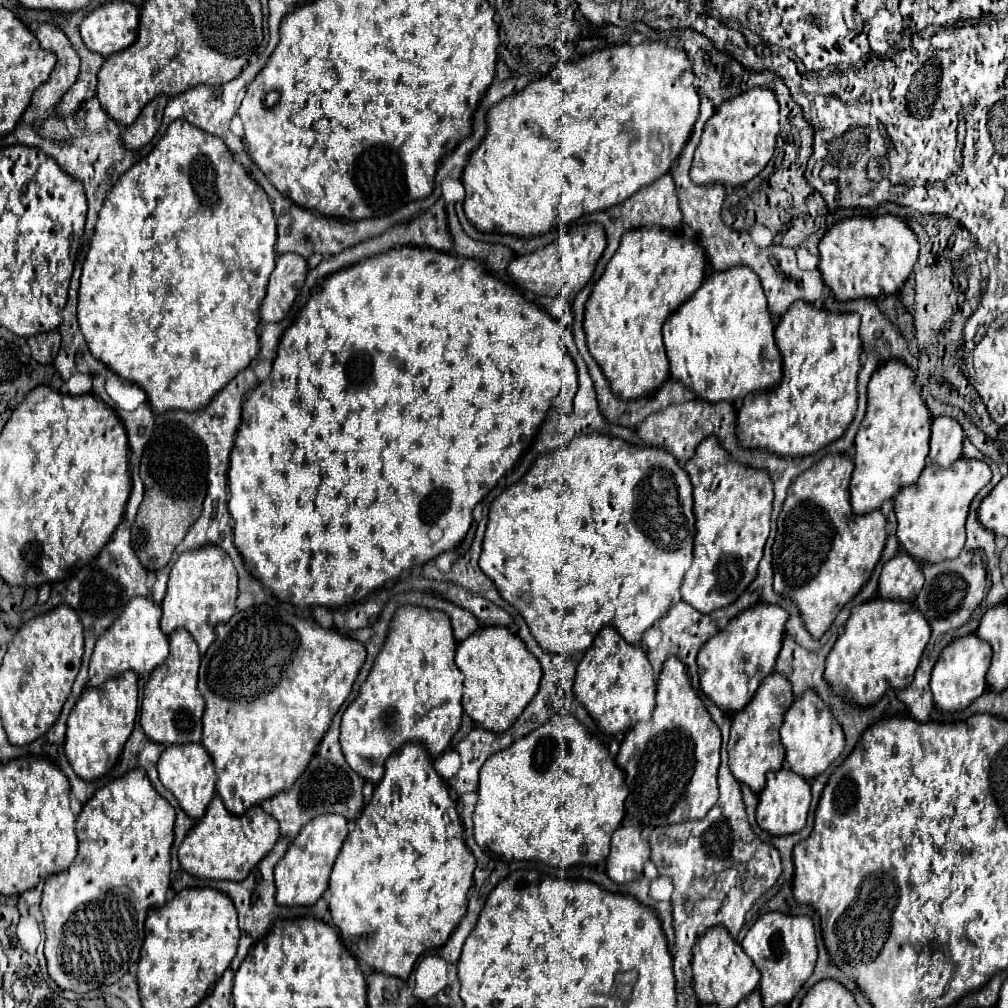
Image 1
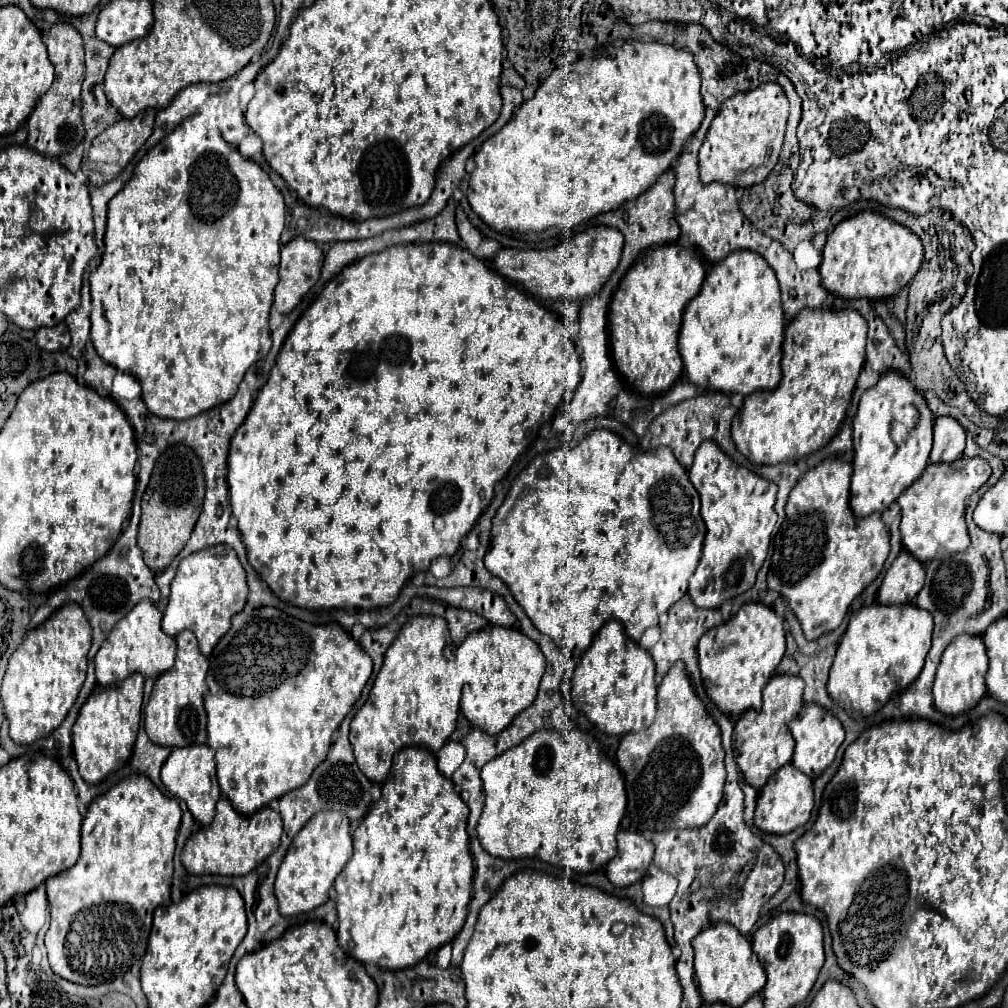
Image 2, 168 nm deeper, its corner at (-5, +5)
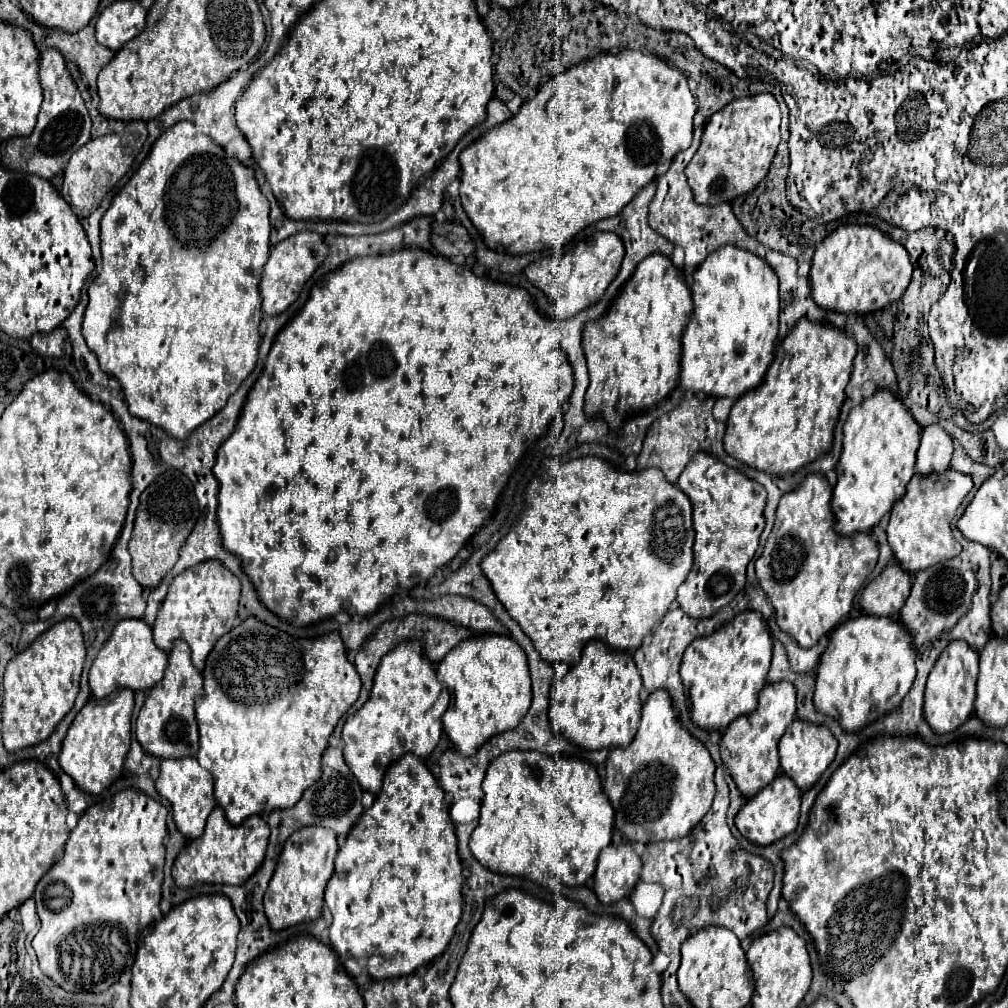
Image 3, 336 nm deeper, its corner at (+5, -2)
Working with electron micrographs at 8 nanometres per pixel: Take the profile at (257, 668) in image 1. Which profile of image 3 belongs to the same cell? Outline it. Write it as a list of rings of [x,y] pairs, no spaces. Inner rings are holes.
[[[248,617],[238,627],[234,627],[230,633],[226,633],[224,637],[218,639],[218,643],[214,645],[214,649],[210,651],[210,655],[206,659],[206,667],[204,667],[202,675],[204,675],[204,691],[206,693],[196,699],[196,721],[198,721],[198,729],[200,729],[200,749],[198,749],[196,759],[214,777],[214,795],[216,795],[218,805],[224,809],[226,819],[232,825],[240,825],[244,819],[248,819],[252,815],[260,815],[264,811],[274,811],[274,809],[294,807],[300,801],[302,793],[320,779],[320,775],[322,775],[320,759],[322,759],[324,749],[328,747],[328,737],[334,731],[338,719],[358,699],[360,689],[362,689],[360,675],[358,675],[356,667],[348,661],[342,637],[334,631],[334,633],[330,633],[326,637],[312,639],[312,641],[310,639],[296,639],[296,637],[290,637],[288,633],[276,629],[276,627],[268,627],[266,623],[262,623],[262,621],[254,619],[254,617]]]

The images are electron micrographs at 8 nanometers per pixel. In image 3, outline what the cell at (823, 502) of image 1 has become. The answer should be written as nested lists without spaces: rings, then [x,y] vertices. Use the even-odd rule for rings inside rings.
[[[818,473],[808,475],[798,489],[782,495],[776,509],[776,523],[764,547],[764,555],[760,555],[760,561],[756,561],[756,575],[776,611],[778,627],[782,627],[782,631],[794,637],[800,647],[816,645],[820,637],[830,633],[848,617],[856,593],[866,583],[866,577],[874,571],[878,561],[878,547],[870,533],[838,535],[834,531],[830,499],[832,487],[826,477]]]

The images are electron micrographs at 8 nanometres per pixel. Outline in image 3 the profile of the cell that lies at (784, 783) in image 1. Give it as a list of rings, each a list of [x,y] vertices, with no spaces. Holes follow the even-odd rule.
[[[778,775],[758,795],[746,801],[746,805],[736,815],[734,823],[748,841],[756,845],[772,845],[774,841],[790,835],[798,827],[798,817],[800,817],[800,791],[798,787],[794,787],[790,777]]]

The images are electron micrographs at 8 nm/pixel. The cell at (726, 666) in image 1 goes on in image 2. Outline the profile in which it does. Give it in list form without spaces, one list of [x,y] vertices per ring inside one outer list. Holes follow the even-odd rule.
[[[750,602],[744,604],[736,616],[722,626],[708,630],[700,642],[699,667],[706,694],[728,716],[738,716],[746,710],[758,710],[762,704],[762,688],[774,674],[786,652],[784,620],[772,606]]]

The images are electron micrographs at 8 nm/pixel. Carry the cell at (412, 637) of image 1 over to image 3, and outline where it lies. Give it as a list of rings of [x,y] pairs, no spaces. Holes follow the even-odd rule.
[[[406,641],[400,643],[396,649],[392,649],[388,655],[384,655],[382,663],[378,665],[368,703],[360,711],[356,711],[354,717],[348,717],[342,729],[342,739],[346,743],[344,761],[358,779],[360,787],[372,795],[378,795],[378,791],[382,789],[382,777],[394,759],[400,759],[406,753],[414,753],[420,759],[426,759],[440,741],[442,715],[448,709],[448,703],[450,703],[450,695],[446,687],[440,685],[436,671],[432,663],[424,657],[420,643]]]

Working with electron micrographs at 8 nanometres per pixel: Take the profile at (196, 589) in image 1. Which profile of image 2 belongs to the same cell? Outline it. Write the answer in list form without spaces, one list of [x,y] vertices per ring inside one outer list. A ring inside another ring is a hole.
[[[214,546],[184,558],[170,584],[170,598],[164,610],[162,630],[168,636],[176,636],[182,630],[192,630],[198,638],[200,652],[208,656],[216,642],[228,632],[230,618],[242,612],[248,596],[246,572],[238,562],[238,556],[228,546]]]

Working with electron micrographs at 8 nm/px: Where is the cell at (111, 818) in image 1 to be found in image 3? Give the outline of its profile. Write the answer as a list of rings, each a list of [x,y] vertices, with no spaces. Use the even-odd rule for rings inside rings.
[[[124,789],[116,793],[112,801],[88,807],[70,833],[60,859],[36,885],[36,907],[42,927],[32,939],[32,947],[38,955],[40,969],[64,991],[106,991],[132,967],[138,935],[144,927],[163,917],[158,903],[161,901],[166,813],[162,803],[134,789]]]

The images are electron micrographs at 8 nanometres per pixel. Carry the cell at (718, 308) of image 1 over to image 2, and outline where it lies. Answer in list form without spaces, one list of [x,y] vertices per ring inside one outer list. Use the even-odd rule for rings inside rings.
[[[750,250],[732,252],[718,262],[706,276],[700,294],[686,306],[678,336],[678,348],[684,362],[686,376],[702,388],[720,390],[726,394],[750,394],[754,390],[772,390],[782,380],[782,340],[784,340],[784,312],[780,304],[780,290],[774,270],[766,260]]]

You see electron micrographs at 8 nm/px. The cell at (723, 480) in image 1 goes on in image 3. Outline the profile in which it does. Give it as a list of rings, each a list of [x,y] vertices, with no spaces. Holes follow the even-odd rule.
[[[702,451],[686,465],[686,471],[682,471],[678,479],[678,487],[692,503],[696,529],[694,567],[678,587],[678,603],[690,617],[704,619],[728,605],[744,589],[746,567],[754,559],[764,529],[762,511],[766,491],[758,481]]]

